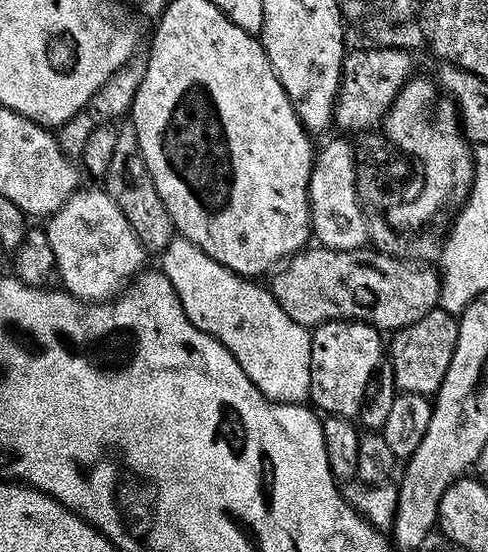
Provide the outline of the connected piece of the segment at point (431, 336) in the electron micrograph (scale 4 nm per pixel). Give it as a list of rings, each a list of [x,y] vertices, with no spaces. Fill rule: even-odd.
[[[430,311],[421,321],[403,328],[389,343],[389,362],[395,370],[395,386],[404,395],[438,396],[459,340],[459,319],[448,311]]]

